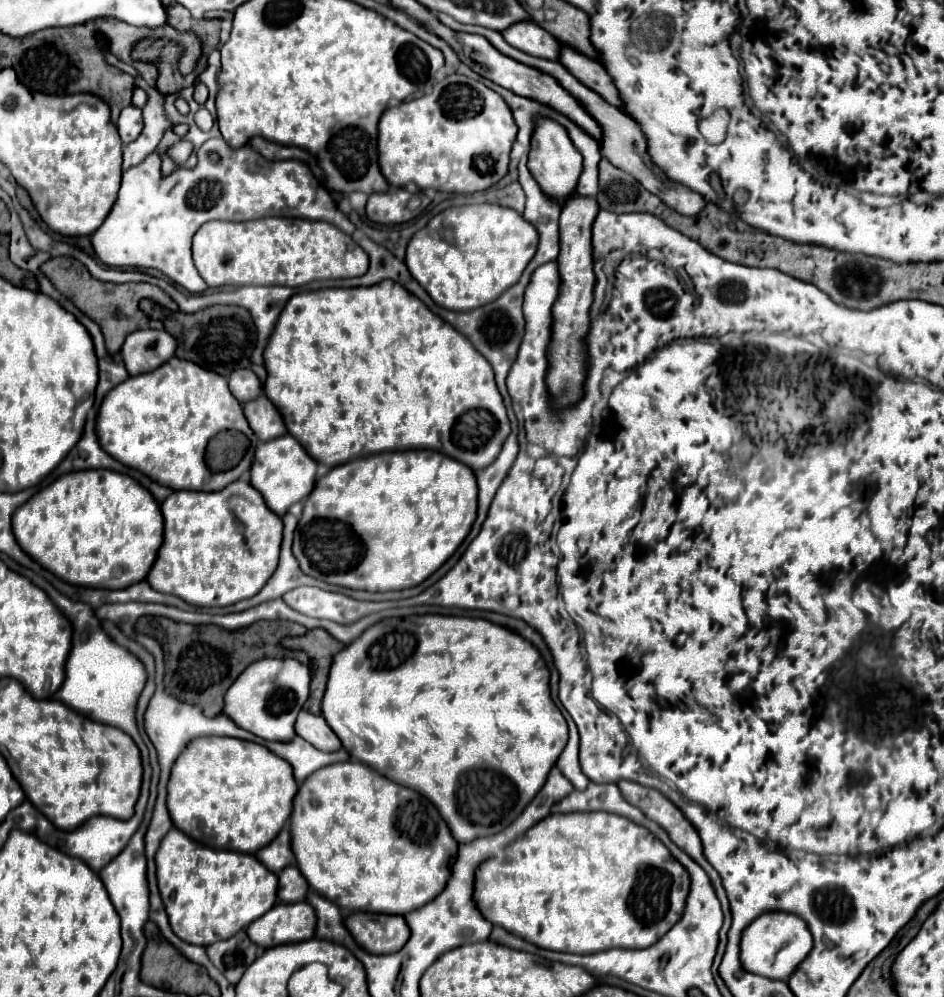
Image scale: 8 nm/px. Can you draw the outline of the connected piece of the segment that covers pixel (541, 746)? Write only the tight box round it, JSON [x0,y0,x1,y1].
[322,615,568,843]

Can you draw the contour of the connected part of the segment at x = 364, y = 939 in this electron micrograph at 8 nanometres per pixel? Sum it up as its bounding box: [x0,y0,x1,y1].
[344,913,410,955]

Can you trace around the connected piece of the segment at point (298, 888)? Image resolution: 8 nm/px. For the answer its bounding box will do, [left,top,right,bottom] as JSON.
[278,865,308,903]

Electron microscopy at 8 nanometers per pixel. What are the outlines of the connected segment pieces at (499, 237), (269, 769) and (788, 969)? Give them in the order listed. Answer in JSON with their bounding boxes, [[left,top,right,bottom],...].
[[406,203,538,311],[168,737,298,853],[740,913,812,981]]

